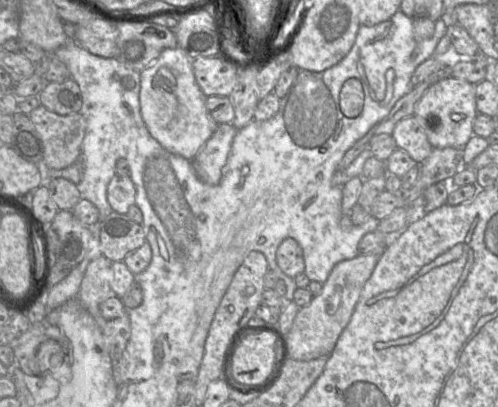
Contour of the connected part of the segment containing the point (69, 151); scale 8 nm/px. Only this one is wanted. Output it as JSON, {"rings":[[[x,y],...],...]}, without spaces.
{"rings":[[[39,105],[28,116],[43,143],[43,169],[63,169],[80,161],[86,132],[81,113],[59,115]]]}

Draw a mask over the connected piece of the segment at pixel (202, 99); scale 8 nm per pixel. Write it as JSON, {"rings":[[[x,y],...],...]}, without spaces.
{"rings":[[[179,47],[166,48],[140,73],[140,112],[147,130],[168,152],[188,160],[195,158],[219,125],[207,110],[207,96],[196,81],[193,60]]]}

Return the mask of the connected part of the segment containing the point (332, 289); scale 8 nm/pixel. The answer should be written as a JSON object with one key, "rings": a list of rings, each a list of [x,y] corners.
{"rings":[[[358,254],[355,258],[343,260],[334,266],[323,283],[322,292],[314,296],[307,306],[299,309],[289,333],[283,335],[288,360],[327,358],[331,354],[351,320],[361,291],[370,278],[378,258],[378,255]]]}

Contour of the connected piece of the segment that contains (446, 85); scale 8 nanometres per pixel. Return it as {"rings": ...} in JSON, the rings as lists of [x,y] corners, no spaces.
{"rings":[[[451,76],[432,84],[418,101],[413,115],[419,120],[433,148],[464,148],[474,135],[473,122],[478,114],[475,85]]]}

